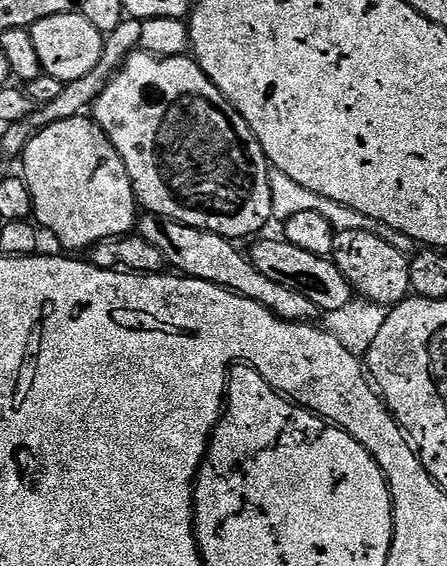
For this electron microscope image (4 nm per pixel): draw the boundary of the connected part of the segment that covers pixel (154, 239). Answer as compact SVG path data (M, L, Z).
M153 214L143 215L139 219L136 232L149 244L156 246L160 254L164 254L167 265L175 273L226 288L229 292L235 292L238 296L264 306L281 320L287 320L293 324L312 324L319 319L320 313L316 302L304 298L304 294L296 294L296 290L287 290L286 287L279 286L277 282L264 278L264 274L256 270L249 255L245 251L241 252L238 249L239 245L232 242L229 236L208 232L204 228L193 228L167 216Z

